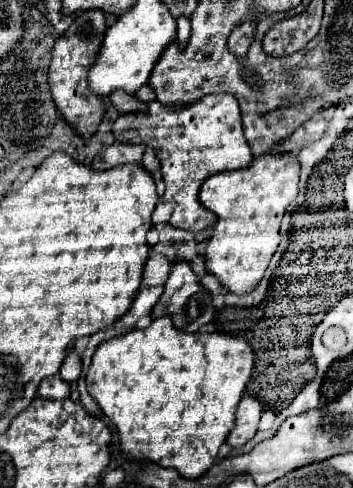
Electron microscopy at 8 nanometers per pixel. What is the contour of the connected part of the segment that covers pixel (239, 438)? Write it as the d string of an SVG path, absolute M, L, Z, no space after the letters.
M245 396L245 398L239 402L237 422L235 422L233 432L231 432L229 438L227 438L227 444L229 444L231 448L237 448L237 446L247 444L247 442L255 436L255 432L257 432L259 416L261 416L261 404L259 404L259 400L251 398L251 396Z

